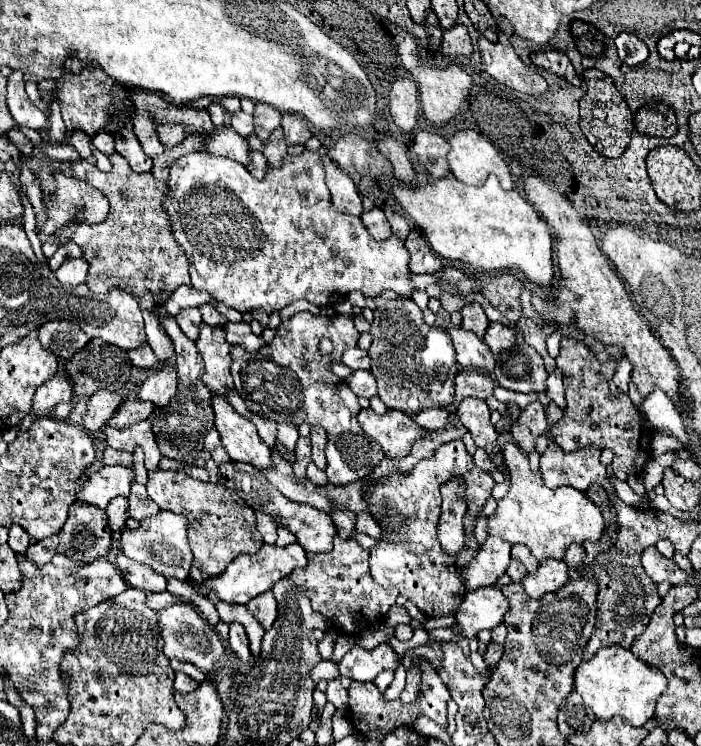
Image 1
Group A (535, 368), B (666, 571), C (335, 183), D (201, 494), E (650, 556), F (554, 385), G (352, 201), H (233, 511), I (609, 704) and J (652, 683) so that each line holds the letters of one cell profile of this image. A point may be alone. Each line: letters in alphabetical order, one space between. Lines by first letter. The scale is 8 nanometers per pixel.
A
B E
C G
D H
F
I J

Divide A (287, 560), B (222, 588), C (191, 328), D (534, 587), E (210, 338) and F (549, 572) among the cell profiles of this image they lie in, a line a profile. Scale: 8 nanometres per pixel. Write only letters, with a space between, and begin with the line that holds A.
A B
C
D F
E

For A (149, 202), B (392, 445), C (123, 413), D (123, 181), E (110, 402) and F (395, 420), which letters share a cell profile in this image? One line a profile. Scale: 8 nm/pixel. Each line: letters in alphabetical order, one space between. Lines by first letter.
A D
B F
C
E

